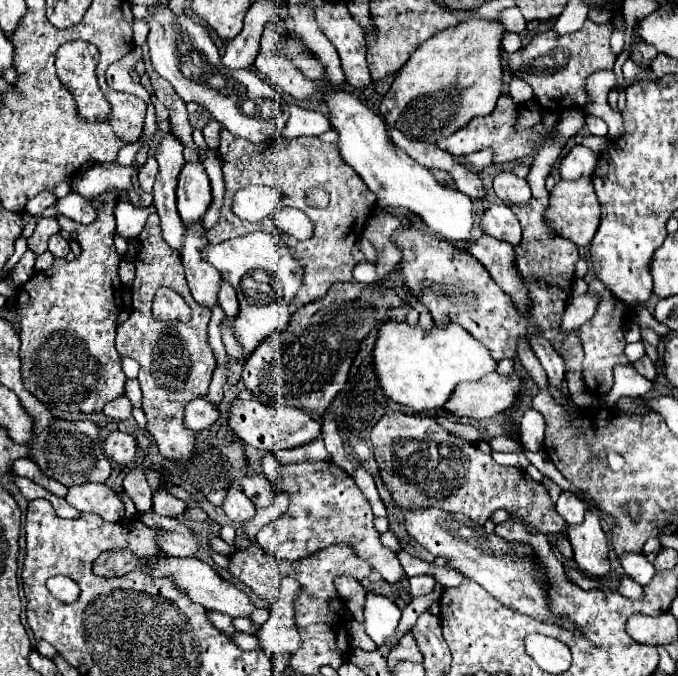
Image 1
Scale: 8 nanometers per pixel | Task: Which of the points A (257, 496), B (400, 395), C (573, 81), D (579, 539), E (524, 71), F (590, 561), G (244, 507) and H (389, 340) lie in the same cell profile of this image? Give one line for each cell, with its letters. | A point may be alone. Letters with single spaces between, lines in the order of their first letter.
A
B H
C E
D F
G

